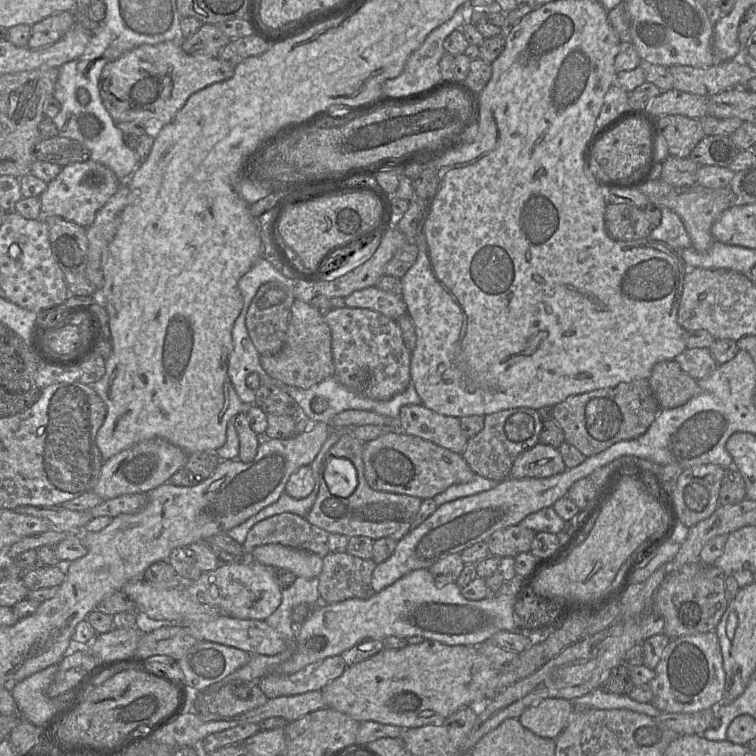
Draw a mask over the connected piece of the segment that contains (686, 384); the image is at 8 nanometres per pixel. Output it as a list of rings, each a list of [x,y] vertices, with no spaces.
[[[675,359],[656,363],[648,380],[661,409],[682,406],[700,393],[697,380],[683,371]]]

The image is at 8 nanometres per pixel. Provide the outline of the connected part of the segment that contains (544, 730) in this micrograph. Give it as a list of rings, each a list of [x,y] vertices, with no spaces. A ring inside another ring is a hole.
[[[547,698],[526,708],[518,720],[535,735],[556,739],[566,727],[573,711],[574,705],[571,701]]]

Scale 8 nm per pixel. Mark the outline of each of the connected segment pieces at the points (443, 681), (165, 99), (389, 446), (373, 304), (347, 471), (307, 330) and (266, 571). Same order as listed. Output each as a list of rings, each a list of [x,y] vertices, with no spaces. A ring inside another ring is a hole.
[[[425,639],[400,649],[386,649],[370,658],[346,666],[343,674],[321,689],[326,707],[340,711],[357,722],[375,721],[403,728],[440,723],[460,708],[484,703],[485,689],[497,672],[476,647],[446,645]]]
[[[180,41],[144,44],[107,63],[100,75],[99,90],[102,102],[116,123],[156,120],[162,124],[173,121],[188,98],[214,83],[230,79],[235,66],[218,57],[191,56],[183,51]]]
[[[391,431],[366,442],[363,450],[364,475],[377,491],[434,498],[453,484],[471,482],[476,476],[463,456],[420,437]]]
[[[376,286],[358,290],[345,298],[349,308],[366,308],[377,311],[393,320],[407,314],[407,306],[401,295],[385,292]]]
[[[330,458],[323,467],[323,477],[331,494],[348,498],[357,488],[357,471],[346,458]]]
[[[295,299],[283,348],[274,355],[261,355],[260,363],[271,378],[301,389],[308,389],[334,376],[332,335],[324,317],[310,303]]]
[[[256,561],[252,564],[221,563],[215,570],[187,583],[190,593],[198,601],[215,606],[225,614],[239,619],[266,620],[282,600],[282,586],[275,576],[275,569]]]

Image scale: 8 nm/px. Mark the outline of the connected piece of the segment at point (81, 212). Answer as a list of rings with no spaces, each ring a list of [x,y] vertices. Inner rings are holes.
[[[92,160],[64,166],[39,196],[42,215],[57,215],[88,228],[94,222],[97,212],[118,190],[120,183],[110,168]]]

